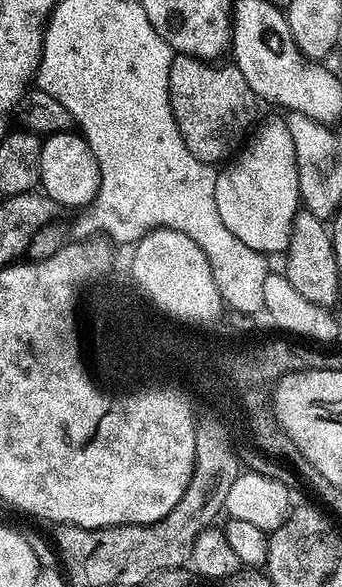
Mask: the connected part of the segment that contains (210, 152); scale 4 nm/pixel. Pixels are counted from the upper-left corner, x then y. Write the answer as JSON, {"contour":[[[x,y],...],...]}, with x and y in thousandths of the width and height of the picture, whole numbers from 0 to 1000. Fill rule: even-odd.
{"contour":[[[512,92],[491,124],[491,152],[497,184],[526,220],[526,233],[538,233],[538,247],[550,247],[585,274],[637,281],[687,262],[690,252],[734,221],[749,164],[696,114],[626,112],[637,111],[599,101],[570,101],[561,94]]]}

